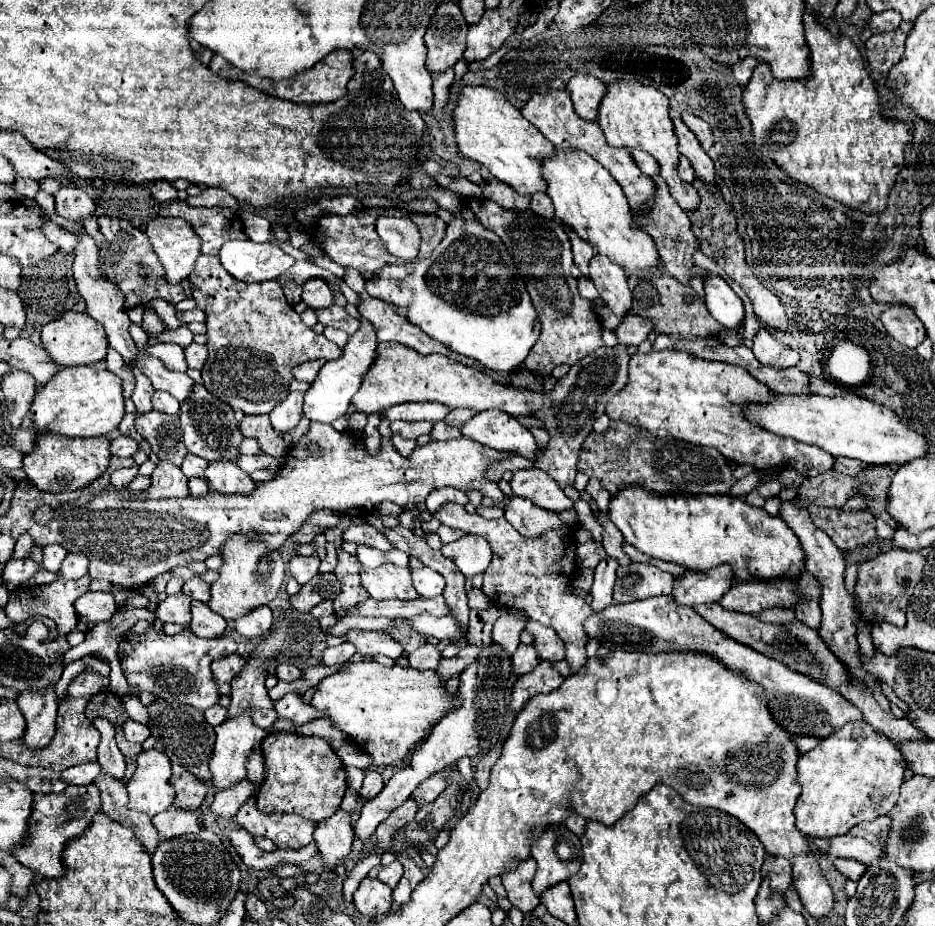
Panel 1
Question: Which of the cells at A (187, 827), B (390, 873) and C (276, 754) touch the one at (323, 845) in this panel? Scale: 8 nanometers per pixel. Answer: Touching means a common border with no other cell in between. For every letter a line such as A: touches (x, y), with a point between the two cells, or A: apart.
A: apart
B: apart
C: touches (329, 818)

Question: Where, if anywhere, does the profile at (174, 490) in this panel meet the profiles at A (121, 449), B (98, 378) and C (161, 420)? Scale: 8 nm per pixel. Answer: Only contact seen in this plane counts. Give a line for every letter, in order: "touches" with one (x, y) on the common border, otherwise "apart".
A: apart
B: apart
C: touches (171, 462)

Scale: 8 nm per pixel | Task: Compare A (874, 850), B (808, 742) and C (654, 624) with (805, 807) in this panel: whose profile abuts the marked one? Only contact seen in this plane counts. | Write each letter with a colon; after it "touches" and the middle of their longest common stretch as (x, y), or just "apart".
A: touches (859, 823)
B: touches (813, 748)
C: touches (841, 727)

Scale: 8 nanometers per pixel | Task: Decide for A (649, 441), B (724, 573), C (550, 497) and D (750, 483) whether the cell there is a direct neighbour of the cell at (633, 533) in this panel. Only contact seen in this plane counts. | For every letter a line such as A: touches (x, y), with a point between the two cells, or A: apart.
A: touches (668, 494)
B: touches (716, 566)
C: apart
D: touches (736, 495)

